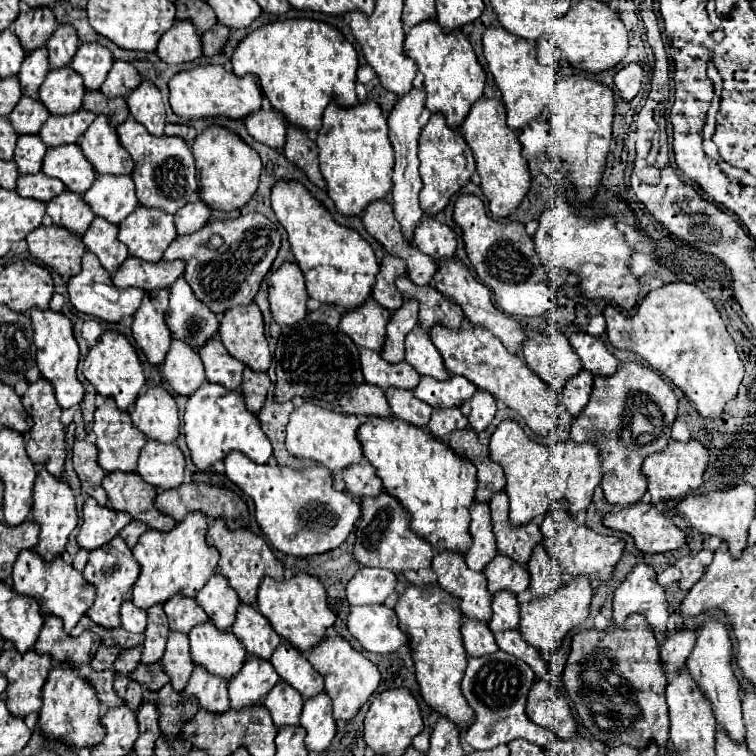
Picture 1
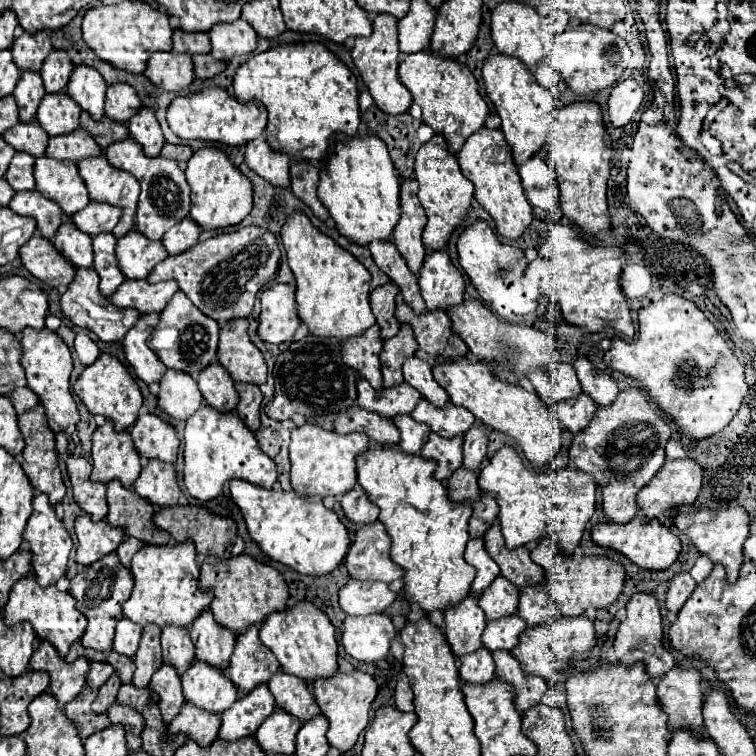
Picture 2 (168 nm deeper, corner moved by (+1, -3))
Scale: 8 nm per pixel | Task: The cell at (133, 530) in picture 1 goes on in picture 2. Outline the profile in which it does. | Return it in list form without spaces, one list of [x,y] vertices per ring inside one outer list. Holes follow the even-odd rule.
[[[126,537],[124,539],[124,543],[118,547],[118,559],[120,559],[120,563],[126,567],[126,569],[130,569],[130,561],[132,561],[132,555],[136,553],[136,551],[140,551],[140,547],[144,547],[144,543],[142,541],[138,541],[138,539],[134,539],[134,537]]]

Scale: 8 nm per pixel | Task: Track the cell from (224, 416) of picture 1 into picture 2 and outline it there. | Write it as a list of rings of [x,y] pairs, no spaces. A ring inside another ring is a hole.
[[[202,405],[186,421],[184,429],[184,485],[200,505],[206,505],[220,497],[224,483],[232,479],[244,479],[258,487],[272,489],[278,475],[274,461],[260,451],[254,433],[246,429],[236,413],[218,413],[216,409]]]

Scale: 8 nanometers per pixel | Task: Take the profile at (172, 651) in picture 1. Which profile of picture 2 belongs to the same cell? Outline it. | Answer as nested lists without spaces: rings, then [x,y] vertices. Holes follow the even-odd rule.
[[[162,665],[154,673],[148,687],[158,695],[158,707],[162,713],[162,721],[164,725],[168,725],[170,719],[178,715],[178,709],[182,709],[182,703],[184,703],[182,685],[180,685],[180,677],[176,669],[172,665]]]

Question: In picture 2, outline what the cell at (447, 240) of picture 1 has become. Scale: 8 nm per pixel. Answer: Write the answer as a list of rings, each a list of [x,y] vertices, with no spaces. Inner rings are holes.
[[[446,251],[426,255],[420,271],[420,295],[428,311],[448,311],[464,301],[464,279]]]

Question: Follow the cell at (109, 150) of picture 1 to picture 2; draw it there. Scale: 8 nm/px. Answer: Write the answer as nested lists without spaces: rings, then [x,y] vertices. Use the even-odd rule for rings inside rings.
[[[104,153],[96,159],[84,159],[82,163],[78,163],[78,171],[92,201],[110,203],[122,209],[122,219],[112,233],[116,235],[116,239],[126,235],[134,227],[134,215],[140,195],[140,185],[136,183],[136,179],[126,171],[114,169],[110,163],[106,163]]]

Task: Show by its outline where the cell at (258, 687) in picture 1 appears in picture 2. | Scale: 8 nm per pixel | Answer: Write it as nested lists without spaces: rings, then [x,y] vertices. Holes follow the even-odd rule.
[[[258,685],[254,691],[242,695],[234,701],[234,705],[222,713],[222,725],[218,731],[218,739],[238,741],[244,737],[252,737],[262,719],[272,715],[274,697],[268,691],[268,685]]]

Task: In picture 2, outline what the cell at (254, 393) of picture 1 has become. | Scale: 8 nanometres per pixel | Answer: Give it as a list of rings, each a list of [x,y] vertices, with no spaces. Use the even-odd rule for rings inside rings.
[[[236,383],[236,391],[240,395],[240,403],[236,407],[238,417],[244,421],[244,425],[256,433],[260,427],[260,405],[262,405],[262,393],[256,385],[250,383]]]

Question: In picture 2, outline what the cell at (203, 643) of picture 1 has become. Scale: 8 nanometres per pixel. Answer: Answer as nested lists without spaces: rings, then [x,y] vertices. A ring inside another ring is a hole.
[[[194,661],[182,675],[182,691],[186,703],[218,715],[238,699],[238,689],[226,679],[224,671],[200,661]]]

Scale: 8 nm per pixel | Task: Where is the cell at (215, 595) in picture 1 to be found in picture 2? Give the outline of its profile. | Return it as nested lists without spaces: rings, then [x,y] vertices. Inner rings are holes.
[[[204,611],[190,627],[190,639],[196,649],[194,659],[202,663],[210,663],[212,667],[218,669],[226,669],[230,665],[230,655],[234,651],[234,643],[236,643],[234,637],[236,637],[234,633],[214,623],[210,611]]]

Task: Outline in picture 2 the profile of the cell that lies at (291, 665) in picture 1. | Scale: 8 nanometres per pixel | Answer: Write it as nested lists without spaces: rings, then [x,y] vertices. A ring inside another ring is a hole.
[[[278,671],[270,679],[268,689],[276,699],[276,707],[294,715],[300,723],[308,723],[310,719],[320,715],[320,707],[302,679]]]

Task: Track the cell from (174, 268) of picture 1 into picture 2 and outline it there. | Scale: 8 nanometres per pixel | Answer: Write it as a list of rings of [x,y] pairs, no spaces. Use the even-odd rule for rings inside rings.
[[[126,279],[118,287],[118,291],[110,297],[110,303],[122,309],[138,309],[142,315],[162,313],[176,291],[178,291],[178,283],[172,281],[150,285],[148,281]]]

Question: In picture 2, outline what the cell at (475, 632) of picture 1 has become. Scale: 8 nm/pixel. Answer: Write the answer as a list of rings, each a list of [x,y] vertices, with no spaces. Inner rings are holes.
[[[480,647],[476,653],[464,655],[460,659],[460,679],[464,683],[490,683],[494,677],[492,653],[486,647]]]

